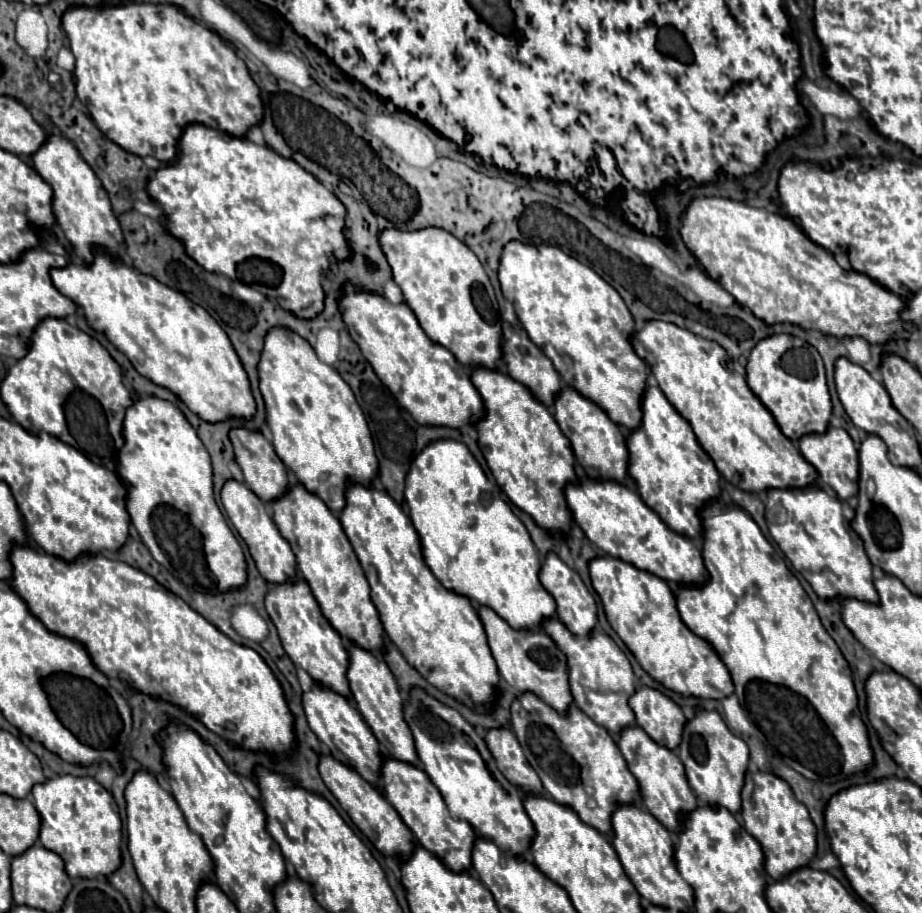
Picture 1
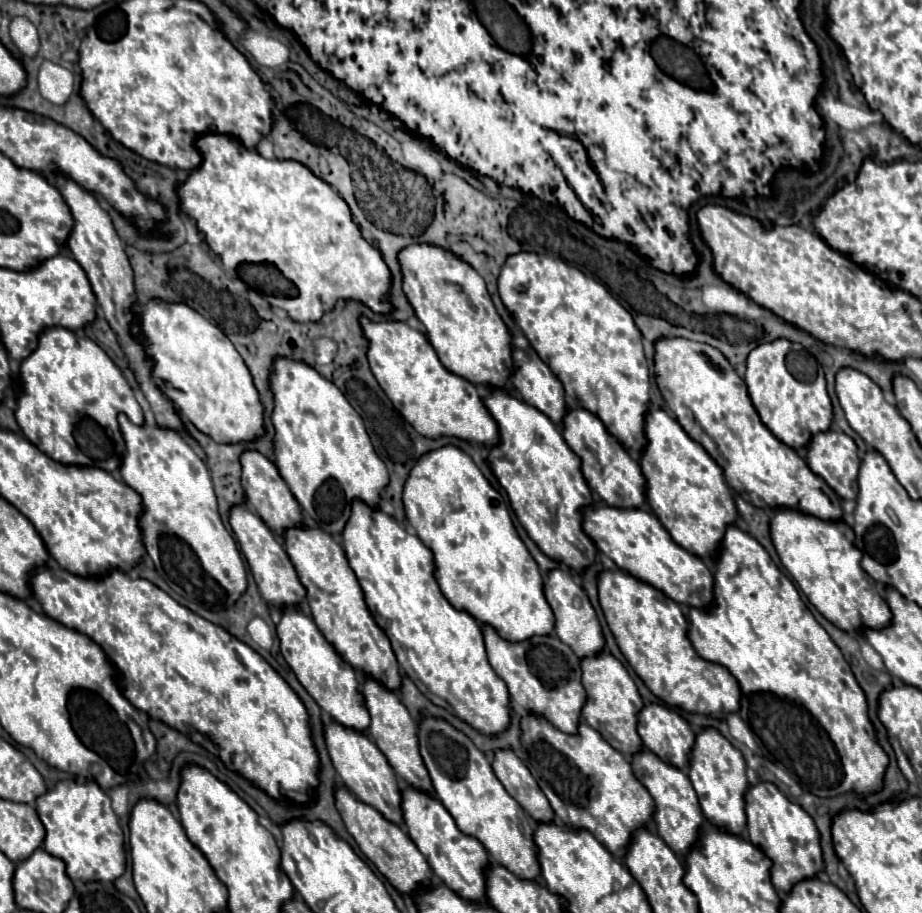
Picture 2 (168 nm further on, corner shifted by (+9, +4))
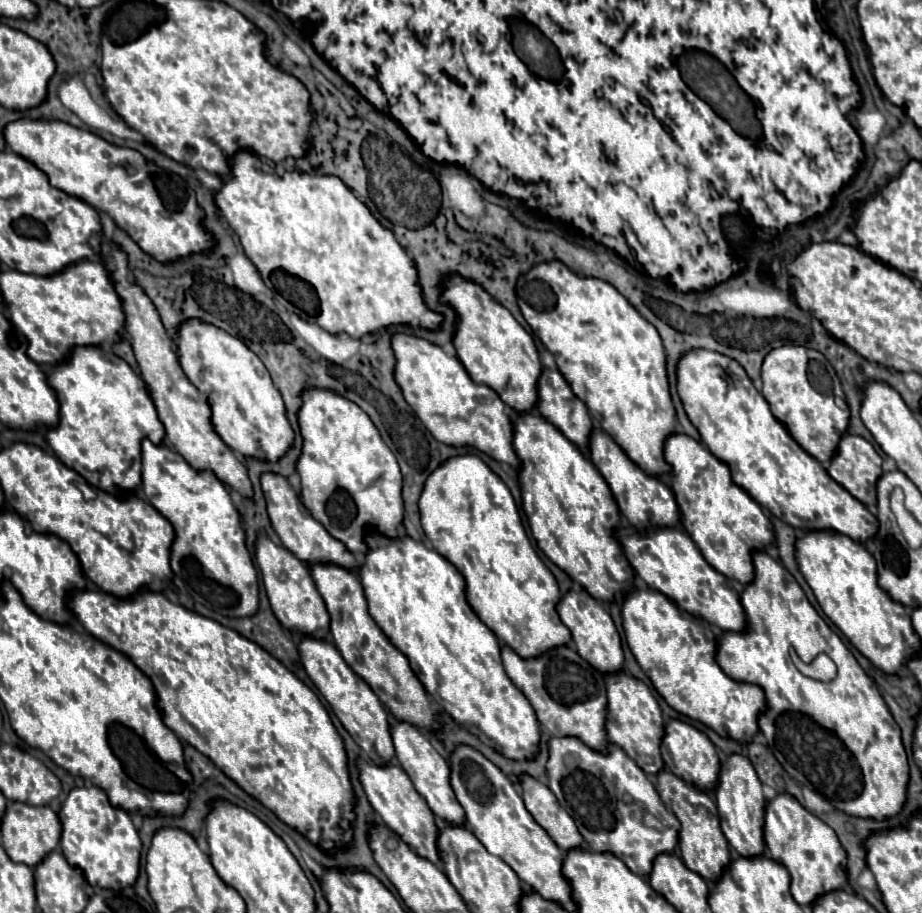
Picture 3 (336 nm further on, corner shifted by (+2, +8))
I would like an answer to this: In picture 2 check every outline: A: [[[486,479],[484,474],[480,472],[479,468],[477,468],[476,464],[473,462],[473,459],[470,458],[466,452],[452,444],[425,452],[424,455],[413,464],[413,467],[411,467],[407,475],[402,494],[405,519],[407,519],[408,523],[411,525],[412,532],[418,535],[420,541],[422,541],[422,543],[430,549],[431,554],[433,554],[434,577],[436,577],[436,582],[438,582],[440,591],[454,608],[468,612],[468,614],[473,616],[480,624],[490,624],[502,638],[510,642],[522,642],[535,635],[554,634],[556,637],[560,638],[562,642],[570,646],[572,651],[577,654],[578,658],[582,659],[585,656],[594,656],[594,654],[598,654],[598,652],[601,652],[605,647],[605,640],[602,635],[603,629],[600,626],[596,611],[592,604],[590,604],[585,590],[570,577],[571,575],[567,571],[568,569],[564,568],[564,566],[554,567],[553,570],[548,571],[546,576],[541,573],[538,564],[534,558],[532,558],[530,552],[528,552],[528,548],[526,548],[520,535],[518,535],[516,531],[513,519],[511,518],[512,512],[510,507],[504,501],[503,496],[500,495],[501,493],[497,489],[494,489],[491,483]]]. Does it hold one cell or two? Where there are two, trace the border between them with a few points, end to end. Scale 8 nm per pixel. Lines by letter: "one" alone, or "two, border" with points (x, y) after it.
A: two, border (544, 576), (542, 592), (553, 613), (554, 627), (552, 630), (554, 633)

